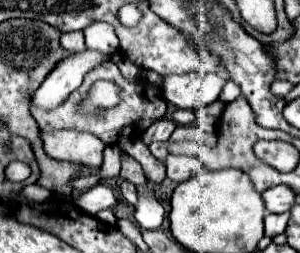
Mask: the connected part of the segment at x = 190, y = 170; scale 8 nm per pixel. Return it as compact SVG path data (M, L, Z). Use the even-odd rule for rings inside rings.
M169 154L165 160L165 166L167 166L167 176L173 182L189 180L191 176L205 170L201 160L197 160L195 156L177 156L177 154Z

